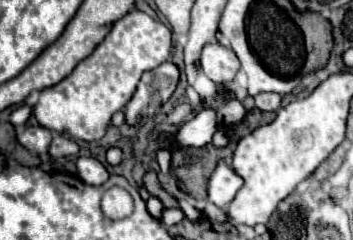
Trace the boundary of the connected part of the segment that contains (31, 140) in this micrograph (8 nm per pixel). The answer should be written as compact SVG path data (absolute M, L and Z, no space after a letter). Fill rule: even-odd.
M28 126L22 134L18 134L18 142L34 154L46 154L48 144L52 142L52 132L42 126Z

